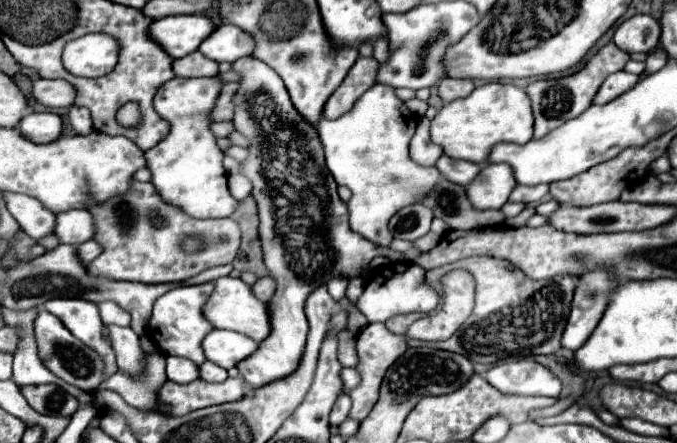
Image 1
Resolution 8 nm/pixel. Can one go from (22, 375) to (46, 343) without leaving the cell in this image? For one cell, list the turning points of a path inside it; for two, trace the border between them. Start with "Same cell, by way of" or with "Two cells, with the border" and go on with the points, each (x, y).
Two cells, with the border (38, 308), (37, 318), (34, 322), (34, 334), (39, 357), (51, 373), (54, 373), (58, 378), (64, 379), (70, 384)

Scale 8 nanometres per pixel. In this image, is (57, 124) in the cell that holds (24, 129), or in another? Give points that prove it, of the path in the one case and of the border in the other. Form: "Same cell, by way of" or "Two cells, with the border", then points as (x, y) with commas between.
Same cell, by way of (41, 128)

